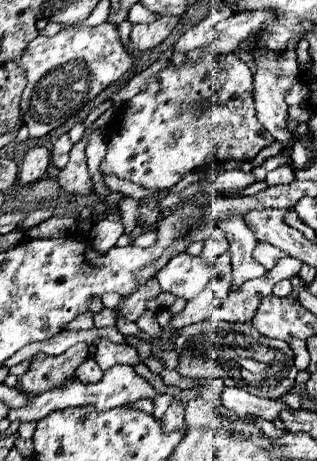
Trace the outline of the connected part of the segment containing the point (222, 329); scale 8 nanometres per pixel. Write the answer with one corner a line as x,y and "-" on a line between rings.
205,320
193,326
185,326
177,334
179,338
175,344
181,344
183,340
183,344
177,346
181,352
177,372
185,378
223,378
225,386
247,388
251,394
271,400
277,400
295,388
295,376
299,370
293,364
291,346
281,340
263,338
257,330
253,330
251,324
215,324
211,320

